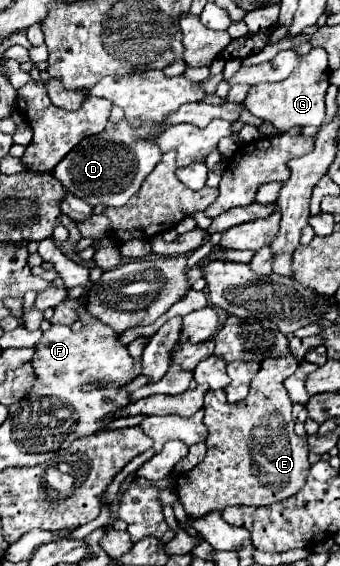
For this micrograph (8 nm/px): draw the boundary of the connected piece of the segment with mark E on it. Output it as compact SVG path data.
M289 352L285 358L267 358L251 380L249 396L237 404L229 404L225 390L209 390L205 394L205 426L209 436L207 456L185 474L183 494L179 496L185 512L191 518L201 518L211 510L225 510L227 506L267 506L281 502L305 484L309 474L307 436L293 432L291 398L283 380L297 370L297 360Z

